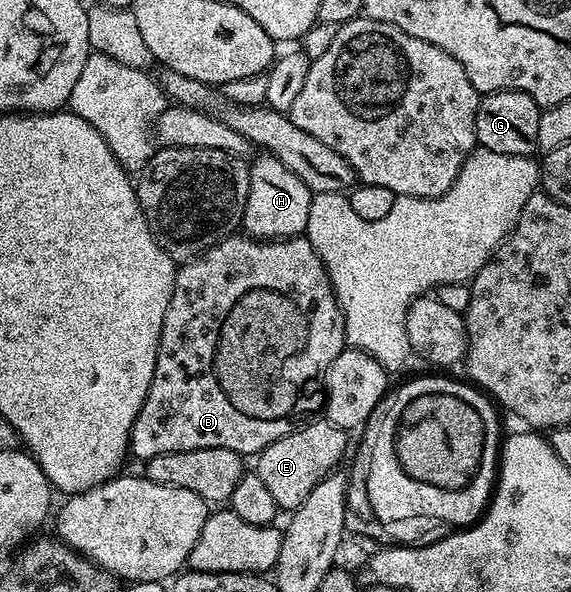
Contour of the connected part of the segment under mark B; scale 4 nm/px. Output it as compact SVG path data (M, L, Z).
M236 232L230 238L223 238L197 257L184 261L175 271L169 308L165 308L163 317L157 364L153 368L153 384L149 384L147 399L145 404L141 404L141 412L131 429L130 453L134 457L136 454L140 460L169 452L189 452L197 448L229 448L244 456L258 455L269 444L281 440L281 436L293 432L300 423L310 419L314 410L324 409L327 369L344 348L343 313L335 299L329 276L306 236L260 240Z

